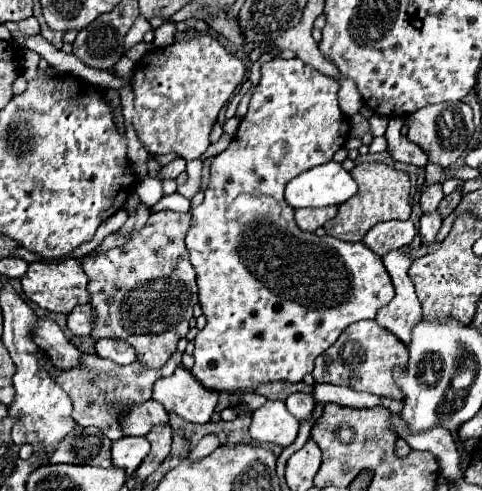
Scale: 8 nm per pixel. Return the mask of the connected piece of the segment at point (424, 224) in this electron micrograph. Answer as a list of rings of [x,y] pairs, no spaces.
[[[437,212],[433,214],[423,214],[421,216],[421,228],[419,228],[419,236],[421,236],[421,246],[431,246],[435,242],[435,236],[441,228],[441,216]]]

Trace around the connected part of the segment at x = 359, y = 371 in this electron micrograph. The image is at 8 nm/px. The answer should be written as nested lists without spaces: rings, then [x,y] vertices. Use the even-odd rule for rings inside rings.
[[[361,320],[349,326],[337,342],[315,360],[313,380],[327,382],[335,386],[347,386],[357,392],[369,392],[377,396],[389,396],[401,400],[399,388],[391,376],[393,366],[403,366],[407,362],[407,346],[399,342],[389,330],[383,330],[375,320]]]

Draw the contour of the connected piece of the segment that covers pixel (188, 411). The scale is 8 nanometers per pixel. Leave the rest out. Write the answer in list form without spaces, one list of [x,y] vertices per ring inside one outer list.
[[[179,366],[169,378],[159,378],[155,382],[153,398],[161,402],[167,412],[175,412],[187,422],[205,424],[215,412],[219,392],[207,390],[191,376],[189,370]]]

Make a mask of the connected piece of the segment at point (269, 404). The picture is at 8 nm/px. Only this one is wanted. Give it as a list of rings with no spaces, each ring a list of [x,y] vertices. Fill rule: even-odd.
[[[267,400],[253,412],[249,432],[257,442],[273,442],[285,448],[297,438],[299,422],[287,412],[283,400]]]

